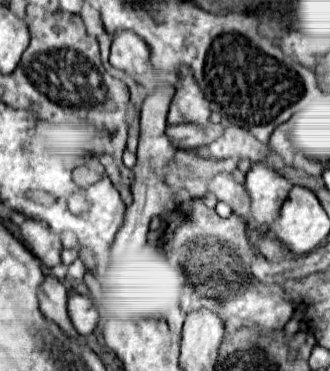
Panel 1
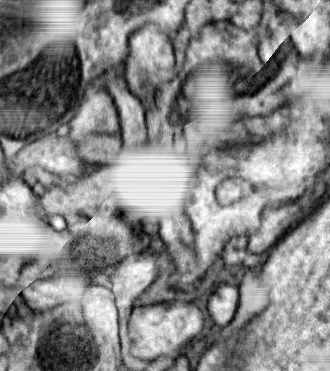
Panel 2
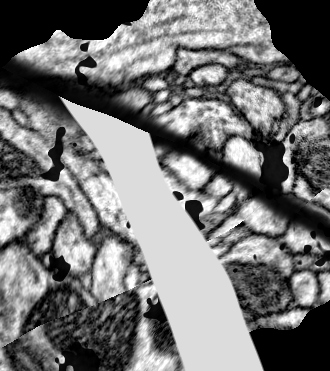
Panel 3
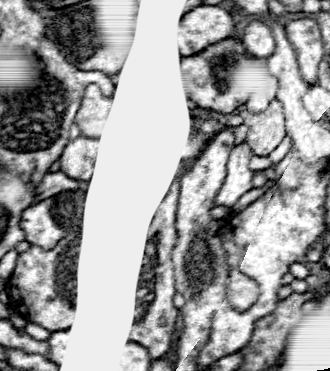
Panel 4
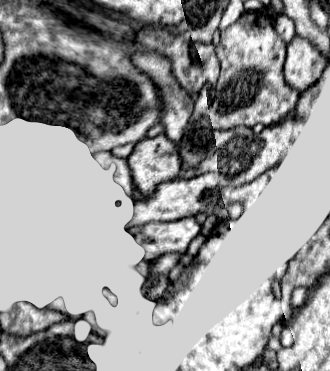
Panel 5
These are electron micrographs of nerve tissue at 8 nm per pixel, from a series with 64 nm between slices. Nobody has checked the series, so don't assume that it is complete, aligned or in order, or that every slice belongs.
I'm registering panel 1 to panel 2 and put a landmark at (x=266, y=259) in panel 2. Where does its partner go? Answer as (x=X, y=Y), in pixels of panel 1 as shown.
(x=41, y=270)

